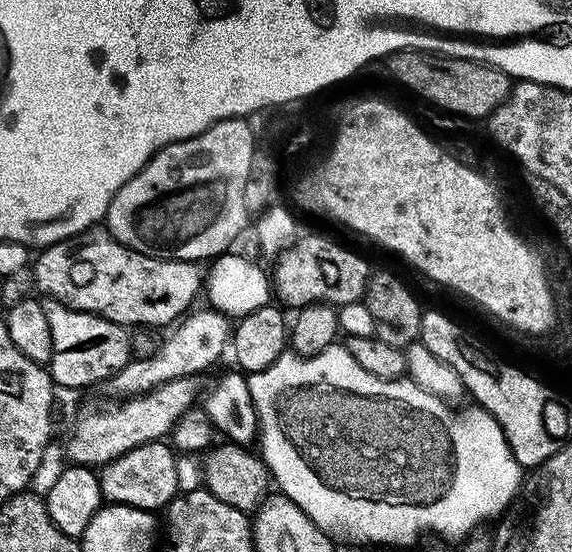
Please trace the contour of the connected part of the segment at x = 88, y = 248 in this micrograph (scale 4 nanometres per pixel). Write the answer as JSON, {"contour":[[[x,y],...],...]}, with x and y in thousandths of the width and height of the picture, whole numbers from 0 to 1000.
{"contour":[[[168,409],[164,413],[152,413],[147,420],[138,420],[131,428],[122,428],[112,435],[103,435],[96,442],[80,444],[73,451],[75,457],[68,466],[59,466],[58,471],[58,491],[61,496],[61,518],[63,524],[77,538],[98,543],[112,551],[115,558],[126,558],[136,565],[154,565],[164,572],[175,572],[184,576],[191,583],[199,587],[212,587],[217,591],[248,591],[252,596],[262,598],[285,598],[285,592],[294,587],[294,591],[304,589],[308,582],[315,578],[336,556],[334,549],[341,543],[341,534],[350,534],[351,524],[358,514],[358,486],[353,476],[337,471],[283,471],[273,464],[262,464],[260,460],[247,460],[240,453],[233,453],[226,446],[219,446],[212,438],[205,438],[205,431],[198,431],[198,424],[189,420],[185,411]]]}

